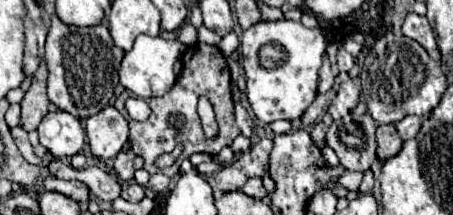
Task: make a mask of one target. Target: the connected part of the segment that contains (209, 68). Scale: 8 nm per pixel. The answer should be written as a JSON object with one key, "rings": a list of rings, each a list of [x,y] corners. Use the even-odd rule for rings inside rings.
{"rings":[[[195,42],[193,46],[189,46],[183,54],[183,72],[177,78],[175,86],[161,98],[149,98],[147,104],[151,108],[151,116],[145,122],[137,122],[131,120],[127,110],[125,110],[125,100],[129,98],[129,90],[123,90],[123,94],[115,100],[115,108],[127,118],[131,134],[129,134],[129,142],[131,142],[131,150],[143,158],[143,168],[149,174],[155,172],[163,172],[167,176],[175,176],[179,172],[179,166],[185,158],[189,158],[191,154],[197,152],[205,152],[211,156],[217,156],[221,152],[221,148],[231,146],[233,140],[241,134],[241,130],[235,124],[235,116],[233,116],[233,100],[231,100],[231,74],[229,74],[229,66],[221,54],[219,48],[203,44],[203,42]],[[201,96],[207,96],[209,102],[215,108],[215,116],[217,116],[217,124],[219,124],[219,136],[215,140],[205,138],[203,130],[201,130],[201,122],[197,116],[197,100]],[[175,148],[179,148],[179,156],[175,158],[173,166],[159,170],[153,166],[153,160],[161,154],[173,152]]]}

